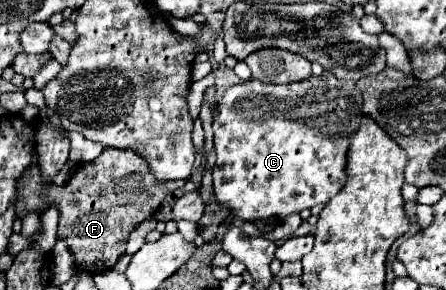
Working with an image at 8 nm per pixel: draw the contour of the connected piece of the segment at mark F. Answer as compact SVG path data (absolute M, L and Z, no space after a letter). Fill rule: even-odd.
M103 149L103 153L89 163L79 163L67 185L51 185L43 189L38 166L25 169L17 183L17 217L25 217L27 211L41 211L45 205L59 207L59 231L57 237L67 241L77 269L87 273L101 273L111 269L125 253L129 233L147 217L153 217L165 195L183 187L185 181L157 181L151 177L147 163L129 149Z

